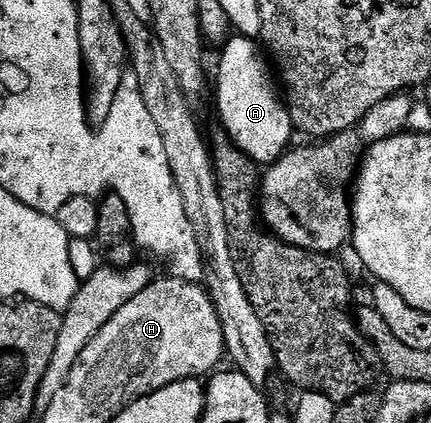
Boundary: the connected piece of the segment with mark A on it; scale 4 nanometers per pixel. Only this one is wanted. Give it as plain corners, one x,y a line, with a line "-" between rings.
229,37
222,49
224,51
220,54
220,71
216,74
219,125
224,127
237,148
258,164
277,162
289,149
288,141
294,135
294,127
287,105
282,101
277,87
276,90
272,87
273,75
270,73
269,63
261,47
251,38

